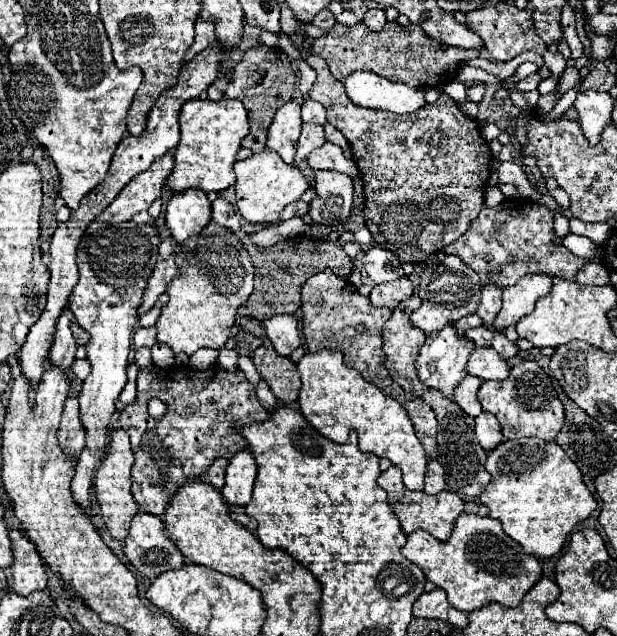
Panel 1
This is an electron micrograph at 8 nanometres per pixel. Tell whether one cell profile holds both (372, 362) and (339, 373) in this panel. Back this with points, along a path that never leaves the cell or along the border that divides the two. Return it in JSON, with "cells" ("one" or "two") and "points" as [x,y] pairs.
{"cells":"two","points":[[307,351],[315,352],[324,348],[343,351],[344,362],[349,367],[354,367],[365,381],[373,383],[385,395],[395,398],[404,407]]}

